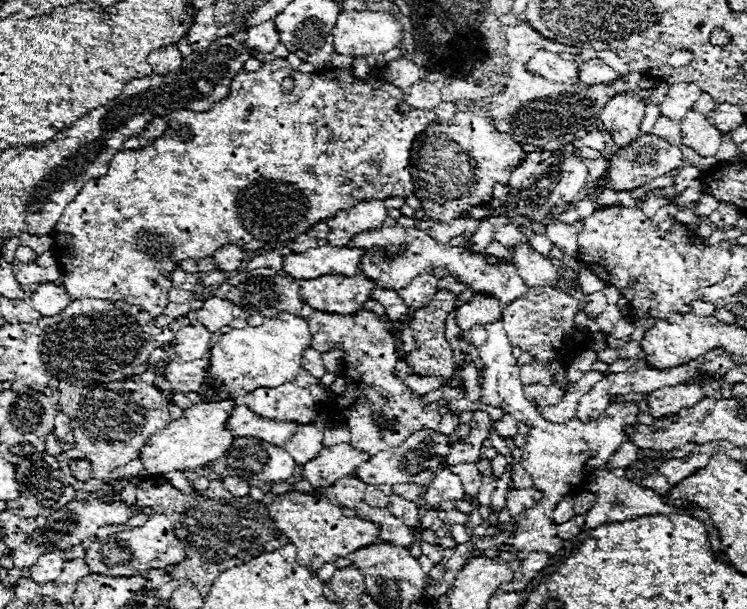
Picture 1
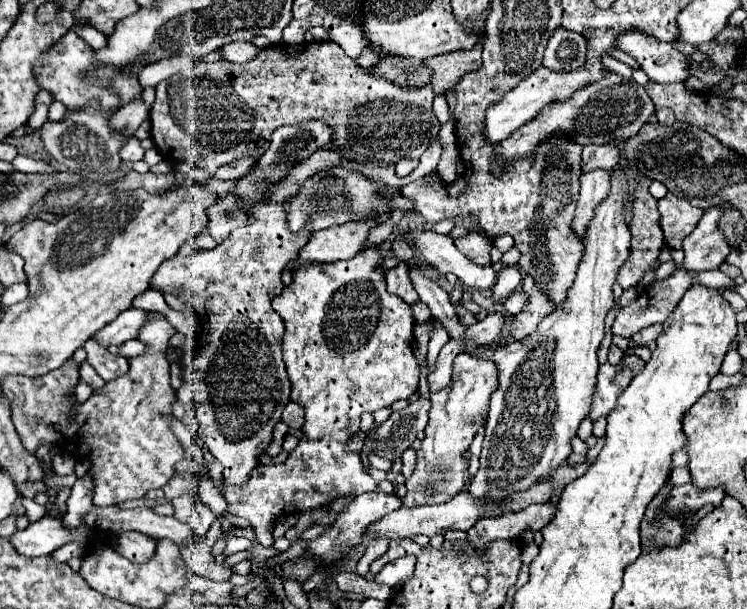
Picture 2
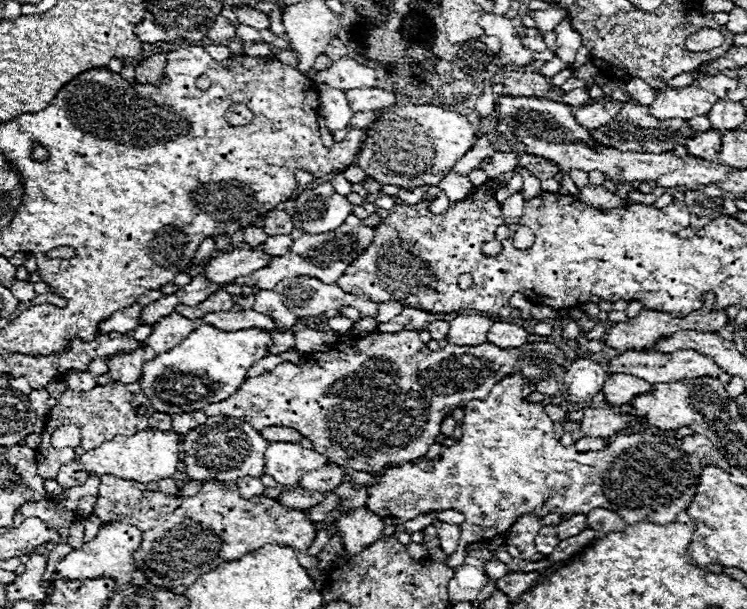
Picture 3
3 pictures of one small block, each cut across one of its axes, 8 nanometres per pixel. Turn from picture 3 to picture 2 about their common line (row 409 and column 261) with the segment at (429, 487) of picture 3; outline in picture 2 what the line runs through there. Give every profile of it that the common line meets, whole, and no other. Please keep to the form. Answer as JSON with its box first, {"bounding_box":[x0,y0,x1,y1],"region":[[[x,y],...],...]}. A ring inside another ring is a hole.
{"bounding_box":[224,246,420,546],"region":[[[370,246],[366,250],[362,250],[360,254],[356,254],[352,260],[340,260],[340,262],[308,262],[300,268],[294,270],[292,274],[292,284],[284,286],[284,290],[272,300],[272,308],[282,316],[284,320],[284,326],[286,326],[286,332],[284,332],[284,340],[282,340],[282,350],[284,350],[284,362],[286,362],[286,370],[288,370],[288,376],[290,376],[290,382],[292,382],[292,400],[302,404],[304,410],[306,410],[306,424],[302,428],[302,432],[306,434],[304,440],[300,440],[300,444],[290,452],[288,460],[284,464],[270,464],[270,466],[256,466],[256,470],[252,472],[248,484],[244,486],[226,486],[224,490],[224,498],[228,502],[228,512],[234,514],[234,516],[242,516],[246,520],[250,520],[254,532],[256,532],[256,540],[262,544],[262,546],[272,546],[272,524],[274,524],[274,518],[280,516],[280,514],[286,514],[286,512],[302,512],[302,510],[310,510],[310,508],[320,508],[324,504],[328,504],[330,500],[330,492],[334,492],[334,496],[352,496],[352,494],[362,494],[362,492],[368,492],[368,490],[376,490],[376,482],[372,486],[372,476],[364,470],[362,466],[362,460],[360,460],[360,454],[350,454],[346,452],[346,442],[350,440],[350,436],[354,432],[358,432],[360,428],[360,416],[364,410],[378,410],[378,408],[384,408],[384,406],[392,406],[396,400],[400,398],[408,398],[410,394],[416,392],[418,388],[418,376],[420,376],[420,366],[414,358],[414,352],[412,352],[412,344],[414,344],[414,314],[412,314],[412,306],[406,304],[402,298],[396,298],[394,294],[388,294],[386,290],[386,268],[384,268],[384,258],[380,254],[380,248],[378,246]]]}

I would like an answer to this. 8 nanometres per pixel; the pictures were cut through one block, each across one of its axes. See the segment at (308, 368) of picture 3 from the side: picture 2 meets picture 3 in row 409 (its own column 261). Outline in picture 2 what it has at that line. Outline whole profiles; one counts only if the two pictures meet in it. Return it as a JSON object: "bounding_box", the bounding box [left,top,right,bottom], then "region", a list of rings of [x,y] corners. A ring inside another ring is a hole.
{"bounding_box":[150,204,312,486],"region":[[[264,204],[252,210],[252,224],[232,234],[212,250],[194,250],[186,244],[182,250],[164,260],[152,276],[150,288],[164,294],[174,294],[190,300],[190,306],[200,316],[202,340],[196,358],[192,360],[192,374],[188,390],[194,396],[196,416],[200,422],[198,436],[224,466],[224,482],[242,486],[248,482],[252,470],[260,464],[258,458],[272,444],[274,426],[282,418],[282,410],[290,400],[290,378],[282,360],[282,334],[284,320],[272,310],[272,296],[282,292],[282,270],[288,262],[296,260],[298,252],[306,246],[312,230],[300,230],[298,234],[288,228],[286,210],[282,204]]]}

